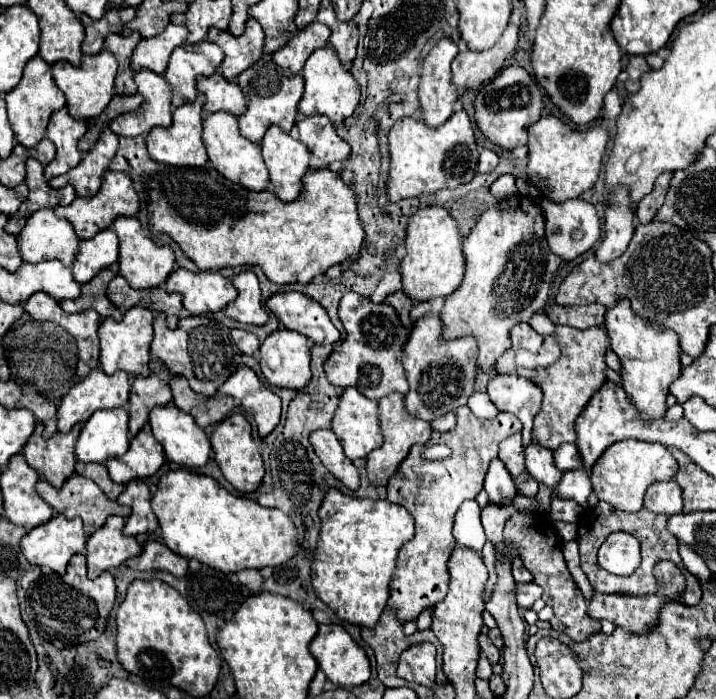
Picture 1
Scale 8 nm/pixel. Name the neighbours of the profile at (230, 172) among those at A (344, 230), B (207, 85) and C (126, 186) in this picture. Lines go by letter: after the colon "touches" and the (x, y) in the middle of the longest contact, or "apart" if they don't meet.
A: touches (233, 181)
B: touches (222, 111)
C: apart

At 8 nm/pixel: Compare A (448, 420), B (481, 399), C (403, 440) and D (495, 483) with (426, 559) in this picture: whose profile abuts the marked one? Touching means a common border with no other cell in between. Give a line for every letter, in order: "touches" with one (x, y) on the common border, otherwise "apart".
A: touches (448, 429)
B: touches (477, 416)
C: touches (400, 465)
D: touches (487, 470)

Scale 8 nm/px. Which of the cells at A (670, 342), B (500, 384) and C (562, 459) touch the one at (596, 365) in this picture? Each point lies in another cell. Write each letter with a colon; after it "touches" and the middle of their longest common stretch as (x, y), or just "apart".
A: touches (607, 337)
B: touches (533, 383)
C: touches (564, 443)

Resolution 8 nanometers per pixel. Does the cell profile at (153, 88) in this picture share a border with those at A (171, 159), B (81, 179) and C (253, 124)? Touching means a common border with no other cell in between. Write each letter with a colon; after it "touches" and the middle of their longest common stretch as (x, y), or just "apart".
A: touches (163, 126)
B: touches (113, 132)
C: apart

